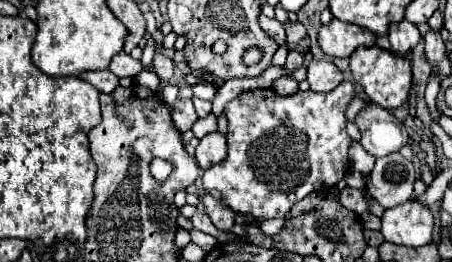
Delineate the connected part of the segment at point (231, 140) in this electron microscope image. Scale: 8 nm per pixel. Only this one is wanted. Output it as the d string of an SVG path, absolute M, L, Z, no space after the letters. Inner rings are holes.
M347 80L325 94L307 90L293 96L279 96L273 88L239 94L225 106L229 120L227 158L205 170L203 186L217 186L223 196L223 204L237 214L249 214L255 220L287 216L293 204L303 200L307 194L319 188L333 188L347 174L347 148L351 138L345 132L345 108L353 96L353 84Z

